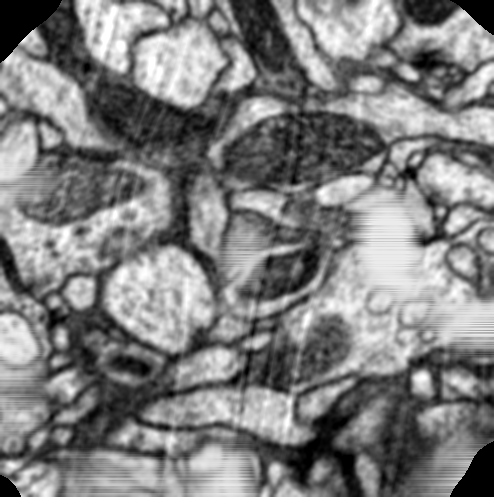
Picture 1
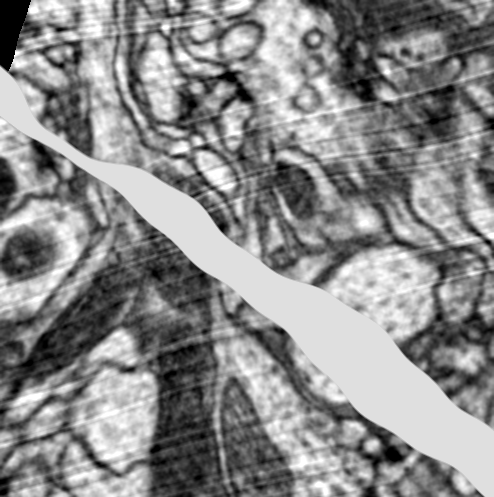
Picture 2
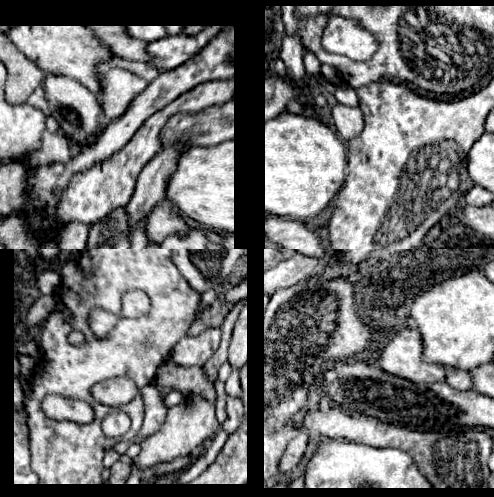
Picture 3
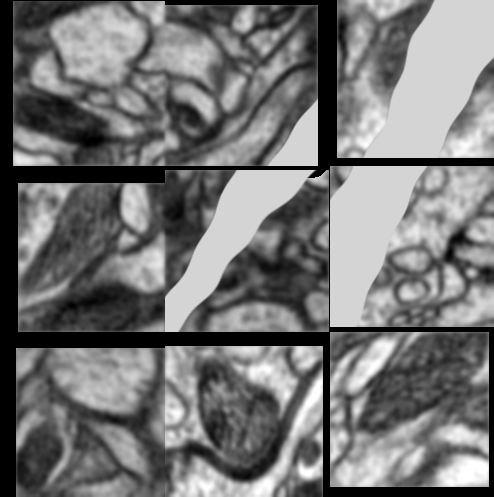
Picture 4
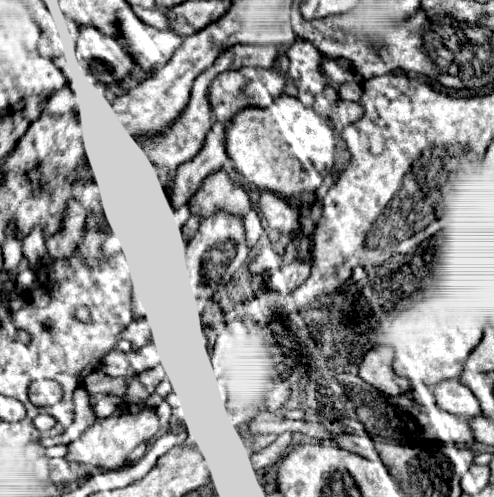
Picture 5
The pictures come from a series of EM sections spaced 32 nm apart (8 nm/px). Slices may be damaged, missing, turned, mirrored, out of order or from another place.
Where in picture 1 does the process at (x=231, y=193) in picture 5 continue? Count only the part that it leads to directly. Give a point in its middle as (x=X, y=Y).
(x=227, y=327)

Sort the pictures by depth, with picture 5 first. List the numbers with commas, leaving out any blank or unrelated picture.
5, 2, 3, 4, 1

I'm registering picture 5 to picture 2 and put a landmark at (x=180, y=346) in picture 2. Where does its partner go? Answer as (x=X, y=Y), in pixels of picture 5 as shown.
(x=361, y=313)

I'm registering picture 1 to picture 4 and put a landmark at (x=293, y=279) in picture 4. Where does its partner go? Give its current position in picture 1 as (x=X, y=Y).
(x=83, y=331)

